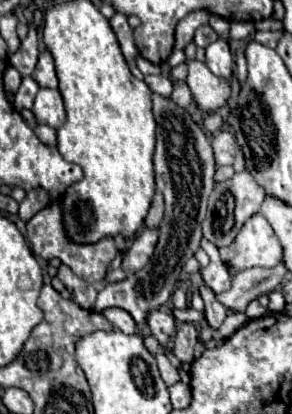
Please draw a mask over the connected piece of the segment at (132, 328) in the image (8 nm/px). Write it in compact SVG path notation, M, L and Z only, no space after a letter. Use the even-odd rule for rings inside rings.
M110 307L110 309L104 309L102 315L120 331L128 333L128 335L138 335L140 331L136 329L136 323L134 319L124 311L124 309L118 309L118 307Z

